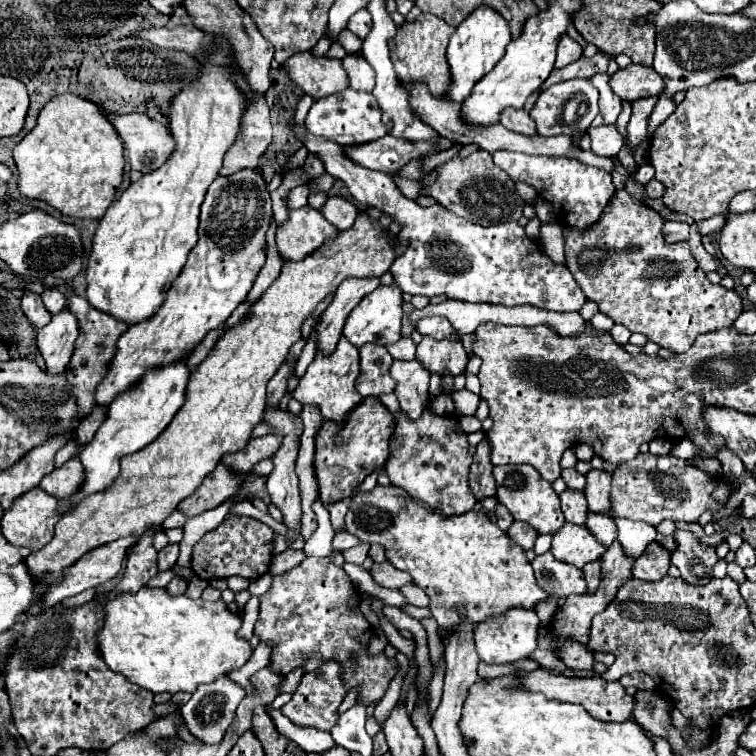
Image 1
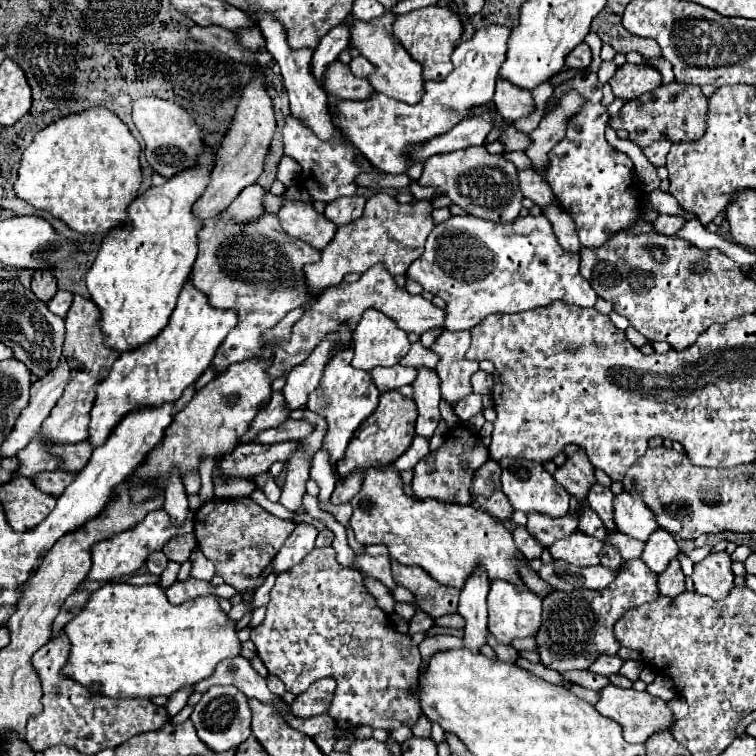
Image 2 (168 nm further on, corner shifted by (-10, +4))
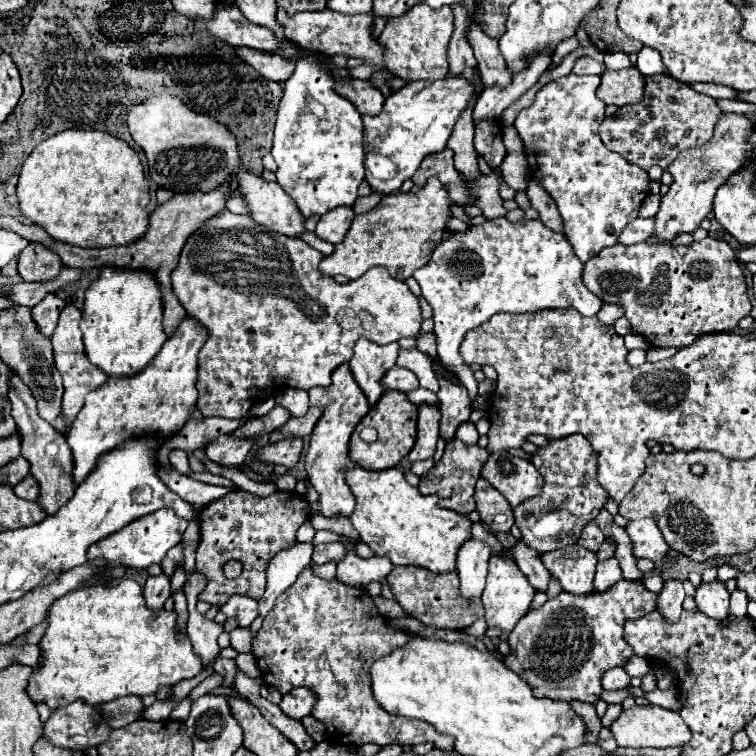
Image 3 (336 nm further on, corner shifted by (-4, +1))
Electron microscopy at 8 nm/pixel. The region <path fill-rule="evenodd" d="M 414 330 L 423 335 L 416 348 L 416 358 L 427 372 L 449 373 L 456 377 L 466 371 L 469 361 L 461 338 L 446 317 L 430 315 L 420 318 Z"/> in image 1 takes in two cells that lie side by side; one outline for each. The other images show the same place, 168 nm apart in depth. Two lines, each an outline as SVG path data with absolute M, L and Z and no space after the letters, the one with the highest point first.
M430 315L420 318L416 322L414 330L418 331L420 335L430 337L436 341L450 336L458 337L450 321L448 321L446 317L441 317L440 315Z
M424 336L416 348L416 358L427 372L438 375L449 373L456 377L466 371L468 353L459 337L450 336L440 341Z

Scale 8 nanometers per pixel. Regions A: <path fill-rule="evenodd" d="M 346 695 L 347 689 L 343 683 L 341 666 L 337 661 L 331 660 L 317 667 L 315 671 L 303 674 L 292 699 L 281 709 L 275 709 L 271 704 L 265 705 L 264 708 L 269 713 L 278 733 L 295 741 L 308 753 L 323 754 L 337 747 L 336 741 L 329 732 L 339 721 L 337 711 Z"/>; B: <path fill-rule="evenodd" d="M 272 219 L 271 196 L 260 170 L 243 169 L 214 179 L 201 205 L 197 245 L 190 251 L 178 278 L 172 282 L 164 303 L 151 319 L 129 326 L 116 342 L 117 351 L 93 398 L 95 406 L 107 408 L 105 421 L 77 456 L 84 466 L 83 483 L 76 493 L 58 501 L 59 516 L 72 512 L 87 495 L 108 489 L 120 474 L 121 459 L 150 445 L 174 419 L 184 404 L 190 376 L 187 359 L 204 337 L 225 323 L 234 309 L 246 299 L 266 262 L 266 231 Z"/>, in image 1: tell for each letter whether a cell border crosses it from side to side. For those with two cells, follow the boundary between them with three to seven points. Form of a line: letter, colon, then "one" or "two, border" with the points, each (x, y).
A: two, border (281, 709), (286, 716), (298, 725), (307, 725), (328, 732)
B: two, border (187, 358), (185, 357), (157, 368), (151, 368), (137, 384), (121, 392), (107, 408)

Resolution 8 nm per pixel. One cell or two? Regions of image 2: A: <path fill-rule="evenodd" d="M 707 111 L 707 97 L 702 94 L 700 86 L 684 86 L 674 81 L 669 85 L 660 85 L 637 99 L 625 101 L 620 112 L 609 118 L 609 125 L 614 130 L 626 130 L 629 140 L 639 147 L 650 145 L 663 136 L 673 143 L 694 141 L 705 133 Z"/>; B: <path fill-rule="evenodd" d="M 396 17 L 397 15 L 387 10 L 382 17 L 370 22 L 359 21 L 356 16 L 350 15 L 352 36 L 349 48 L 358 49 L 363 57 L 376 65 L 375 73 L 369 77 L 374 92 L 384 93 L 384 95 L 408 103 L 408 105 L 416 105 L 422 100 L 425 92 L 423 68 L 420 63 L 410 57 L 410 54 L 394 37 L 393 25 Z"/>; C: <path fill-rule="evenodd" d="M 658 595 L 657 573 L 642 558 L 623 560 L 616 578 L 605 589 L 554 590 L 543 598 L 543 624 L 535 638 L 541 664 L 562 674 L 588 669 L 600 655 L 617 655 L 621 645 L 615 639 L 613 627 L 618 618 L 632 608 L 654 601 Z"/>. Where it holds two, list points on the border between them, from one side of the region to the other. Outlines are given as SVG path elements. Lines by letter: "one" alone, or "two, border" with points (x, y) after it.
A: one
B: one
C: one

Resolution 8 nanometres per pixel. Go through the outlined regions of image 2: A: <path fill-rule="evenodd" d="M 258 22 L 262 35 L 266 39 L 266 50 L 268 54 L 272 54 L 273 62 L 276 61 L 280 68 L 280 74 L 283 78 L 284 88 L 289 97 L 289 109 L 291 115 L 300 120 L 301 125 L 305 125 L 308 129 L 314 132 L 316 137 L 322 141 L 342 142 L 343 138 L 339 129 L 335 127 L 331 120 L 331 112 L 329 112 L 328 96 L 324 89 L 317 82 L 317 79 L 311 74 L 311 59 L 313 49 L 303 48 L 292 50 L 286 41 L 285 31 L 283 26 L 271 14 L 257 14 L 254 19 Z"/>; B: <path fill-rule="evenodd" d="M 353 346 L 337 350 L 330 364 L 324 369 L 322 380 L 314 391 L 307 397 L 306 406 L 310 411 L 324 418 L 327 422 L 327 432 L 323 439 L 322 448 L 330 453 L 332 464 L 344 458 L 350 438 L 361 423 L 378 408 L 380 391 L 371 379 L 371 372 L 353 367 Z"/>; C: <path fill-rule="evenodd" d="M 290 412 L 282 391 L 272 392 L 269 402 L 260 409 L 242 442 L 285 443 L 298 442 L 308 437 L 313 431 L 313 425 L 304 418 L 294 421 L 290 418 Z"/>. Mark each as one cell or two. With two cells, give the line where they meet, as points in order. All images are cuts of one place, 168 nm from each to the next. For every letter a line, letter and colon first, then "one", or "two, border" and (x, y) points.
A: one
B: one
C: two, border (289, 418), (273, 428), (261, 430), (252, 439), (253, 441)

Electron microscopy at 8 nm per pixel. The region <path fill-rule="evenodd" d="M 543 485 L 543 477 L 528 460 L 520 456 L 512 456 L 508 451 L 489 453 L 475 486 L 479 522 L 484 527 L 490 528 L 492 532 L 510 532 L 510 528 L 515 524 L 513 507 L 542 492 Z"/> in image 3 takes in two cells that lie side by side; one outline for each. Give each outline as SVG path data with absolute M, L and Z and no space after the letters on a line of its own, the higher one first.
M508 451L489 453L480 477L513 507L542 492L544 485L543 477L534 464L520 456L512 456Z
M479 477L475 486L475 501L480 514L479 522L484 527L496 533L510 532L515 524L513 506L482 477Z

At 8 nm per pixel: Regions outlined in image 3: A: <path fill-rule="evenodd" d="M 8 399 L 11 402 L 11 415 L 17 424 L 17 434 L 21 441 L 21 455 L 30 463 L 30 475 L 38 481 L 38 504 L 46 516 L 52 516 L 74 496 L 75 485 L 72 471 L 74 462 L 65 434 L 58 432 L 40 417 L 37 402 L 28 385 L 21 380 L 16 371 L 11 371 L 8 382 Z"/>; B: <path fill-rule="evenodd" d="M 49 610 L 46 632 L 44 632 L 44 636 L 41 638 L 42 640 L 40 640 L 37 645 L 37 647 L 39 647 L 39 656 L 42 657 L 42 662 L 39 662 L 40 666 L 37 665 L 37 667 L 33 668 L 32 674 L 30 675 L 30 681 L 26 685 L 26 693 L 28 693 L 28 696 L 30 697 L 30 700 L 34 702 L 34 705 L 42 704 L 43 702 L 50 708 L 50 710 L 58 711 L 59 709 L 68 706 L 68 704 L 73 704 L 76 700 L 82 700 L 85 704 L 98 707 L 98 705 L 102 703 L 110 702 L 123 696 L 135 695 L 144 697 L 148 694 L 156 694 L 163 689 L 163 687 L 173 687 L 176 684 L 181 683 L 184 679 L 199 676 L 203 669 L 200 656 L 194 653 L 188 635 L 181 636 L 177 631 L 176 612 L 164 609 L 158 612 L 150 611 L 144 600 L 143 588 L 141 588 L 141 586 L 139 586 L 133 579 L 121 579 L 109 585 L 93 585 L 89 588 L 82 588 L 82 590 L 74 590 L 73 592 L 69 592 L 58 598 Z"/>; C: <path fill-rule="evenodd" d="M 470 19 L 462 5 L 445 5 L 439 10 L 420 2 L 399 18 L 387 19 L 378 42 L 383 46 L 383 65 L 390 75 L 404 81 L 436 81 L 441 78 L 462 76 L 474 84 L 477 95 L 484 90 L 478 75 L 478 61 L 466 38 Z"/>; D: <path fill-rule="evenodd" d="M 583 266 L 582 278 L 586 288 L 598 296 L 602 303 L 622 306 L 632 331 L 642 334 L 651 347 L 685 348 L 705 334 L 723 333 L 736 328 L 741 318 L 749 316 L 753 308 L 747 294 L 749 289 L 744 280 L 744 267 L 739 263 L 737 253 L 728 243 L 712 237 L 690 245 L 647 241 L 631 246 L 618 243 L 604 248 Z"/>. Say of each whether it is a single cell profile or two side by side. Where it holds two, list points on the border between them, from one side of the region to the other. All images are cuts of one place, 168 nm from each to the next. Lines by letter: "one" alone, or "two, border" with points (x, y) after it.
A: one
B: one
C: two, border (451, 5), (454, 26), (446, 51), (448, 76)
D: one

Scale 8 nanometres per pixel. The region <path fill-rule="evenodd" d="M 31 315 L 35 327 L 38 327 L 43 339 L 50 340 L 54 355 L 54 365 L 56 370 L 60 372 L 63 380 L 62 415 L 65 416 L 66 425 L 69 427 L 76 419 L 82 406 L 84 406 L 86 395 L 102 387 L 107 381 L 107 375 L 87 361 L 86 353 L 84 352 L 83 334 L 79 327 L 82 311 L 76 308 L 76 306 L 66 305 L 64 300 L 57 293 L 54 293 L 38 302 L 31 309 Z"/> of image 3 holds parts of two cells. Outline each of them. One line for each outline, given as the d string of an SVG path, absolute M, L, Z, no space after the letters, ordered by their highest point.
M54 293L53 295L46 296L45 299L38 302L38 304L31 309L32 320L34 320L35 327L38 327L43 339L52 337L59 316L65 306L66 303L64 300L62 300L57 293Z
M66 305L62 309L52 337L49 338L54 355L54 365L56 370L60 372L63 380L62 415L65 416L67 427L74 422L78 412L84 406L86 395L102 387L107 381L107 375L87 361L86 353L84 352L83 334L79 327L81 318L81 310L76 308L76 306Z

